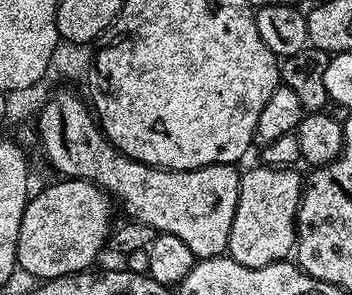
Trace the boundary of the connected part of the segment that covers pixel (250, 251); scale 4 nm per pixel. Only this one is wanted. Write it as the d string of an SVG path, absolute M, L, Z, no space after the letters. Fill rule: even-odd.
M257 164L253 170L244 170L238 188L238 208L234 212L234 224L230 228L227 257L233 258L246 268L262 268L266 264L283 262L293 253L296 244L296 213L300 207L300 194L305 179L300 178L299 169L286 166Z

